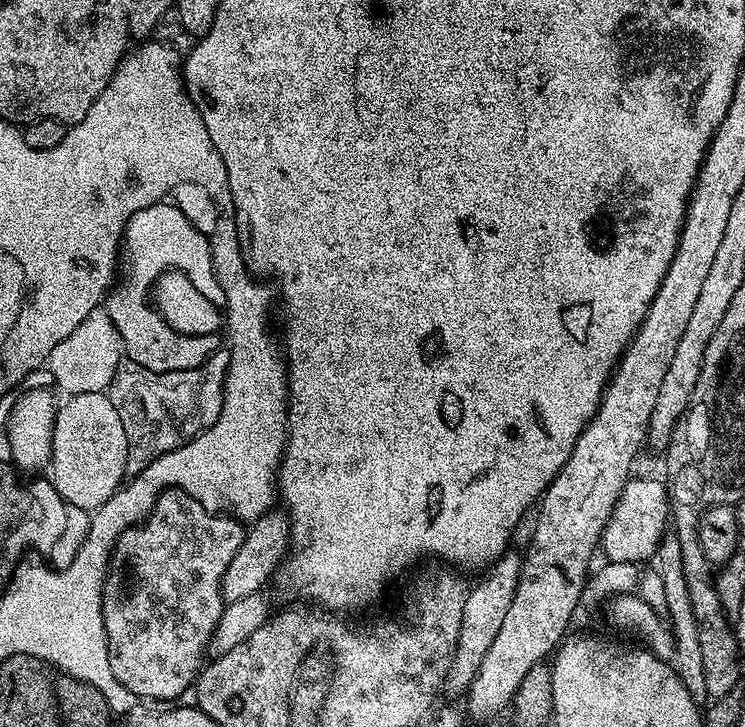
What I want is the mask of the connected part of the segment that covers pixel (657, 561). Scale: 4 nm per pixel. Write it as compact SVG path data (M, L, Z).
M665 535L664 541L656 550L654 557L654 570L662 578L662 587L666 593L667 617L673 639L672 657L670 665L678 674L679 680L686 686L687 692L694 698L696 704L705 705L709 701L706 690L704 665L700 649L698 624L692 610L686 574L682 570L682 546L675 535Z

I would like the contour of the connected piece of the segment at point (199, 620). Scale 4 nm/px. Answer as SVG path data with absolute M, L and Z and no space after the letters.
M168 488L160 493L156 505L148 511L148 517L141 520L134 527L126 529L117 538L115 546L112 547L112 556L108 560L108 570L104 573L104 593L106 593L106 598L102 598L102 614L104 615L108 642L118 644L118 650L114 648L116 644L108 644L110 670L118 672L118 674L114 674L114 678L118 678L118 682L122 686L126 686L126 690L130 690L137 697L140 697L146 695L147 692L184 692L187 688L189 691L193 687L194 681L205 663L211 636L215 632L215 627L218 626L219 618L223 614L226 605L224 596L220 593L220 583L230 566L230 558L234 558L238 546L244 540L245 531L245 525L231 515L213 514L206 505L195 500L190 494L186 494L181 488Z

